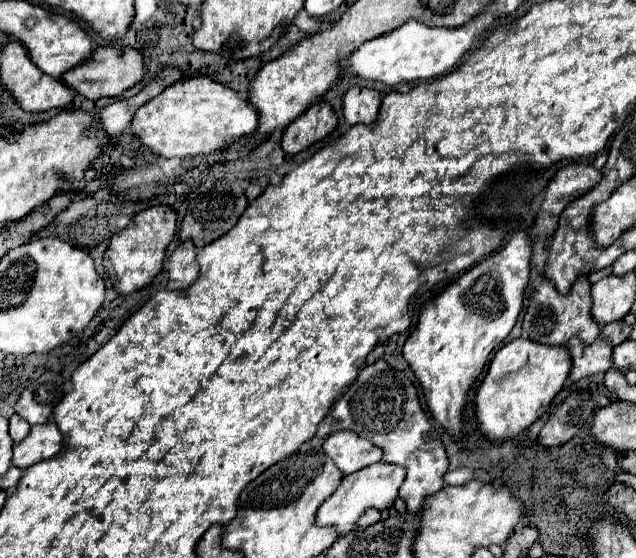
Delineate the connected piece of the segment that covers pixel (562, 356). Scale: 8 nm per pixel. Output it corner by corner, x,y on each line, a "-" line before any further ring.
516,338
504,344
490,362
488,374
476,394
476,418
480,432
494,442
508,440
534,424
552,404
554,396
568,380
572,358
566,346
538,344
528,338

